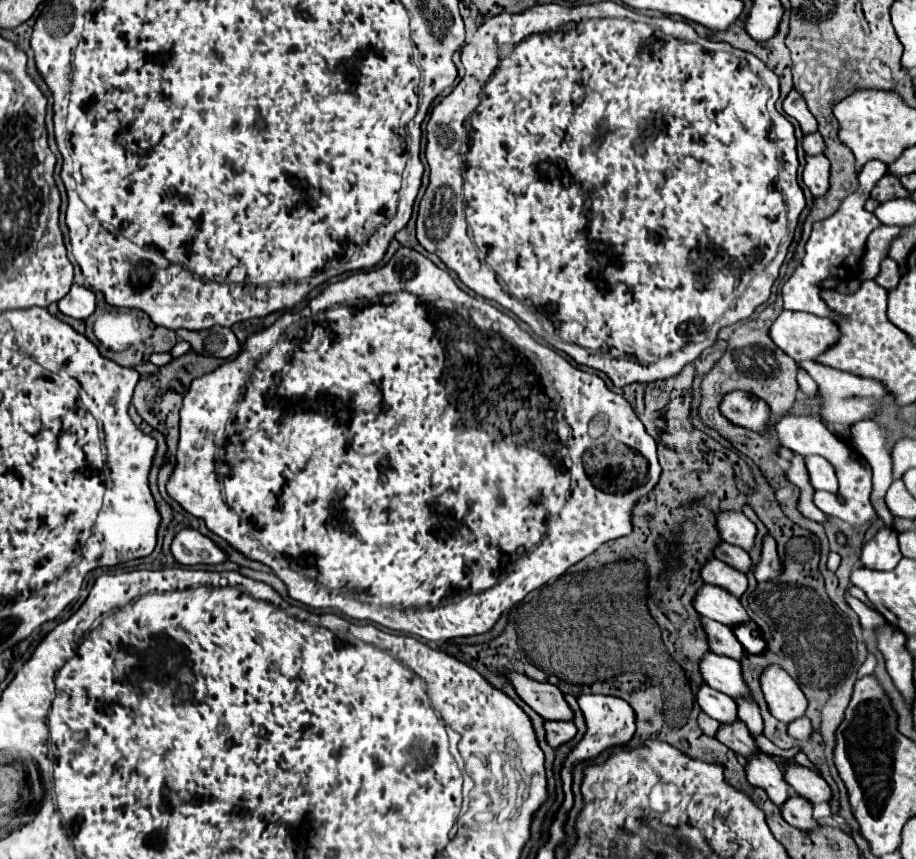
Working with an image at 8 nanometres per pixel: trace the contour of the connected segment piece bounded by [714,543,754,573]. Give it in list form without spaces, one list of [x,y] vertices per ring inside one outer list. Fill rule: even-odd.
[[[720,543],[720,547],[718,547],[714,553],[716,553],[716,557],[718,557],[720,561],[732,565],[734,569],[738,569],[738,571],[742,571],[742,573],[748,573],[748,571],[754,569],[754,563],[752,563],[750,555],[748,555],[744,549],[736,547],[736,545]]]

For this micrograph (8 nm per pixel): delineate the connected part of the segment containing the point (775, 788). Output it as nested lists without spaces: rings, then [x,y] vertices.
[[[758,755],[756,759],[750,759],[746,765],[746,775],[748,781],[754,787],[764,789],[778,807],[792,795],[790,785],[784,781],[784,771],[766,755]]]

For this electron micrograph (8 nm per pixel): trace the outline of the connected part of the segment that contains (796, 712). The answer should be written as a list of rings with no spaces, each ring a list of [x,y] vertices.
[[[770,665],[760,675],[762,691],[766,697],[766,703],[770,707],[770,713],[782,721],[792,723],[806,715],[808,699],[802,693],[800,685],[780,667]]]

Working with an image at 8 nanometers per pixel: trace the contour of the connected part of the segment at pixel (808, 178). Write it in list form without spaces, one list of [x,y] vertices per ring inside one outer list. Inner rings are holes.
[[[814,155],[806,159],[802,181],[814,197],[824,197],[830,189],[830,161],[826,155]]]

